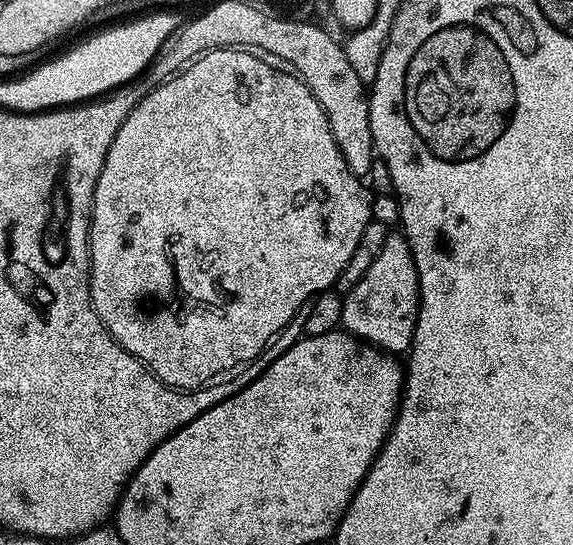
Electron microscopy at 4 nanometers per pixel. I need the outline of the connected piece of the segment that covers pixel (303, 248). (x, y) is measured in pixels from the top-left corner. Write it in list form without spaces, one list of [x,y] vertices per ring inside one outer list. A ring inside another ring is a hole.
[[[213,48],[211,52],[206,52],[203,56],[199,56],[197,60],[187,64],[186,67],[181,69],[177,74],[163,80],[161,84],[155,86],[155,88],[134,107],[132,114],[128,114],[128,118],[124,118],[120,130],[116,130],[116,134],[110,143],[108,154],[102,158],[102,169],[100,170],[98,181],[94,187],[94,203],[90,206],[89,231],[90,301],[93,302],[96,314],[102,319],[102,324],[108,329],[111,336],[113,336],[122,347],[127,348],[137,360],[141,360],[162,383],[169,384],[170,387],[179,390],[193,390],[203,387],[221,374],[227,373],[229,370],[234,370],[235,361],[245,359],[250,362],[254,360],[255,357],[259,356],[258,348],[266,348],[271,338],[278,335],[291,320],[295,319],[295,317],[303,311],[304,305],[311,297],[317,293],[327,291],[327,289],[338,281],[340,270],[344,270],[348,258],[352,258],[352,250],[356,250],[356,242],[360,242],[360,234],[364,234],[364,226],[368,226],[368,222],[372,219],[370,214],[371,193],[368,191],[367,185],[363,183],[359,177],[354,176],[352,170],[348,170],[348,166],[344,162],[344,158],[340,154],[340,150],[336,146],[336,142],[330,133],[328,118],[324,114],[320,102],[311,94],[309,86],[297,75],[291,74],[289,71],[286,71],[287,73],[277,72],[272,65],[265,64],[261,59],[265,60],[261,55],[255,54],[250,50],[243,50],[240,48]],[[150,290],[154,292],[167,292],[167,294],[170,295],[170,308],[166,308],[165,304],[162,302],[154,301],[150,296]]]

